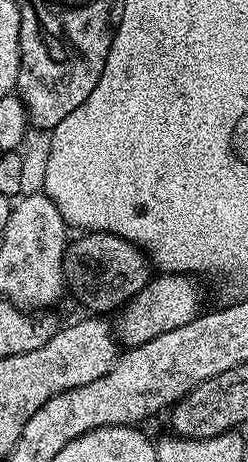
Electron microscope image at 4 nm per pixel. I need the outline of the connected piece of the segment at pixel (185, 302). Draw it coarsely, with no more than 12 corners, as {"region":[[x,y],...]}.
{"region":[[150,276],[116,314],[115,336],[134,349],[203,311],[202,282]]}

